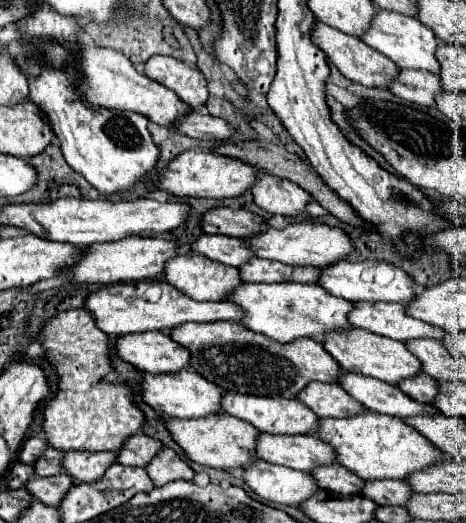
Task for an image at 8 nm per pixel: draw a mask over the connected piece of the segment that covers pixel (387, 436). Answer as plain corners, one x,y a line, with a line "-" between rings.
365,411
347,419
321,419
321,429
317,431
317,437
335,447
337,463
367,481
407,479
411,473
427,469
427,465
435,465
435,461
443,461
447,457
441,449
435,449
431,441
427,441
405,421
375,411

